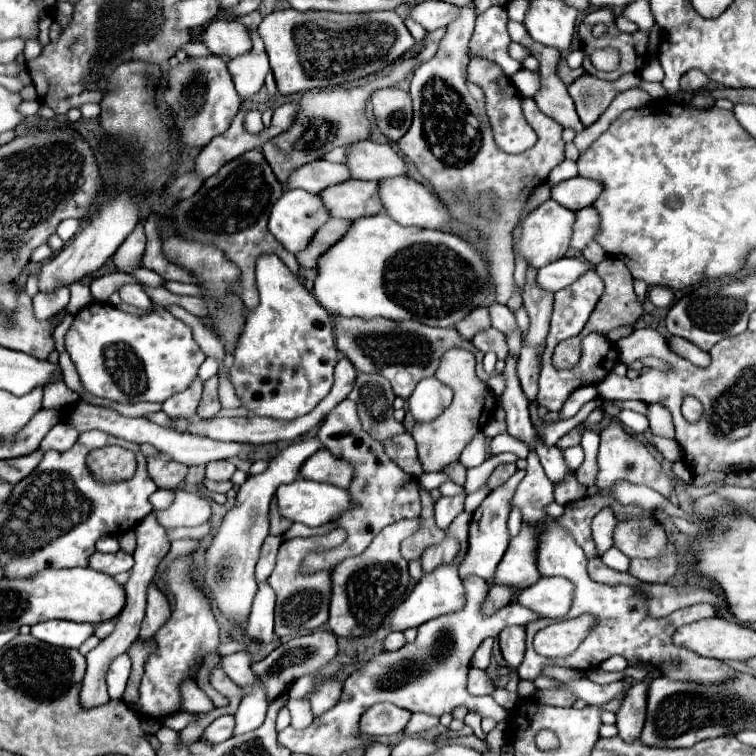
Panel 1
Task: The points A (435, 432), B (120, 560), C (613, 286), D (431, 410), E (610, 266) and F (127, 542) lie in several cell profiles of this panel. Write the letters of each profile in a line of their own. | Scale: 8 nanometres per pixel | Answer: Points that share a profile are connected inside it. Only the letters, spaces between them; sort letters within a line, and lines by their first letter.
A
B
C E
D
F

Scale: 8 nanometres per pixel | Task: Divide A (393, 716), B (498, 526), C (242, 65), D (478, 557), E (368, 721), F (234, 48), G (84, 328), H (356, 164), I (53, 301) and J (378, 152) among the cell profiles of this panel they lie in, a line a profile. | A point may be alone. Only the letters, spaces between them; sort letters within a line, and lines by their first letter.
A E
B D
C
F
G
H J
I

